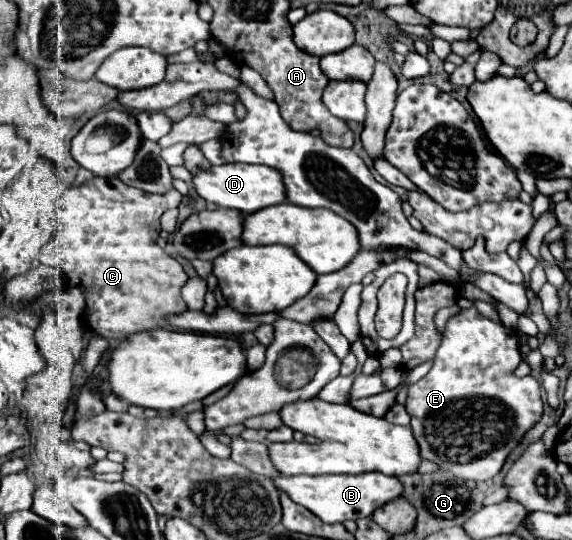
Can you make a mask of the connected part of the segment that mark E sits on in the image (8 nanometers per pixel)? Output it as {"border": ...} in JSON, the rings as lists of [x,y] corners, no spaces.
{"border":[[[475,307],[461,309],[457,315],[449,317],[431,371],[407,389],[405,409],[411,415],[411,429],[419,445],[421,459],[437,463],[439,469],[449,471],[463,481],[487,481],[501,471],[511,449],[543,413],[539,381],[531,375],[521,379],[513,375],[515,367],[521,363],[519,347],[521,343],[515,329],[491,321]]]}

